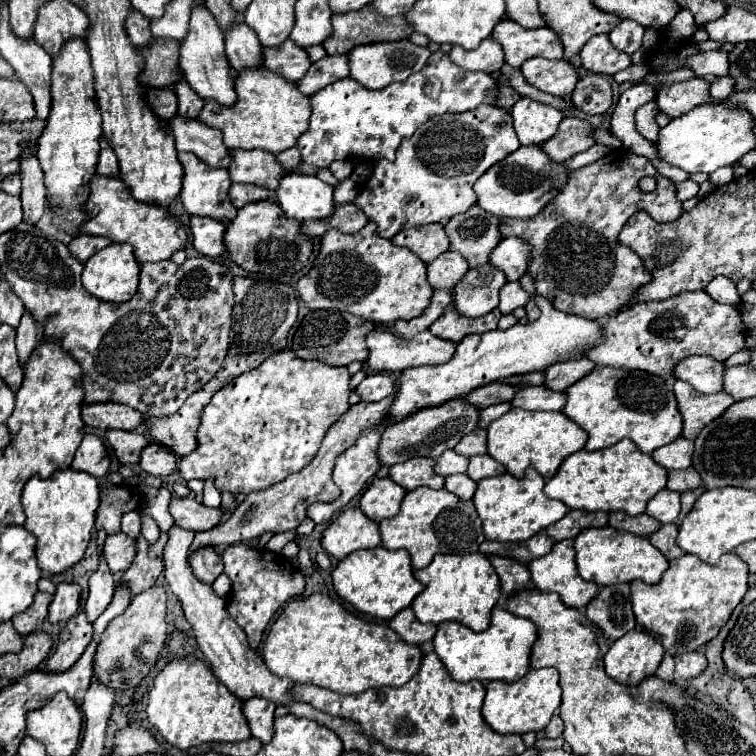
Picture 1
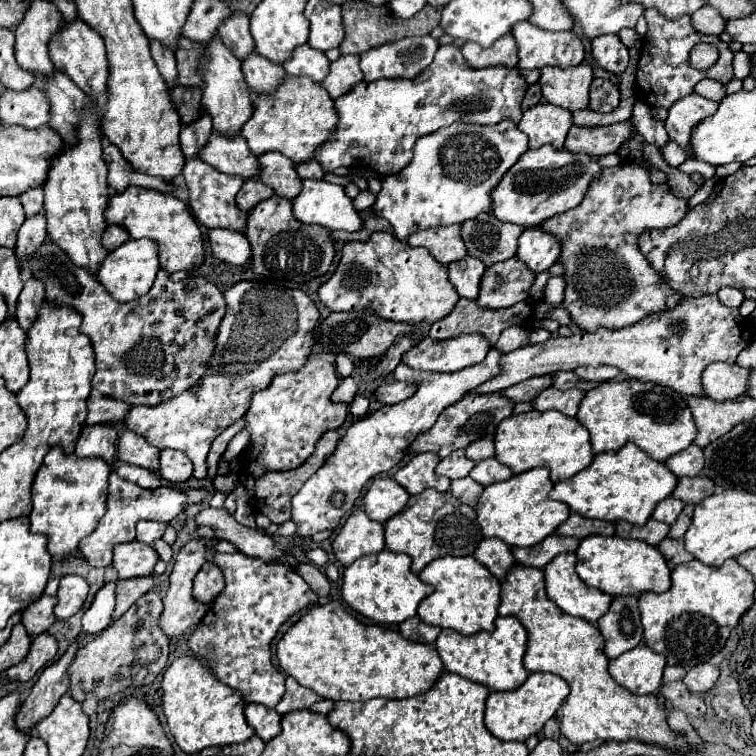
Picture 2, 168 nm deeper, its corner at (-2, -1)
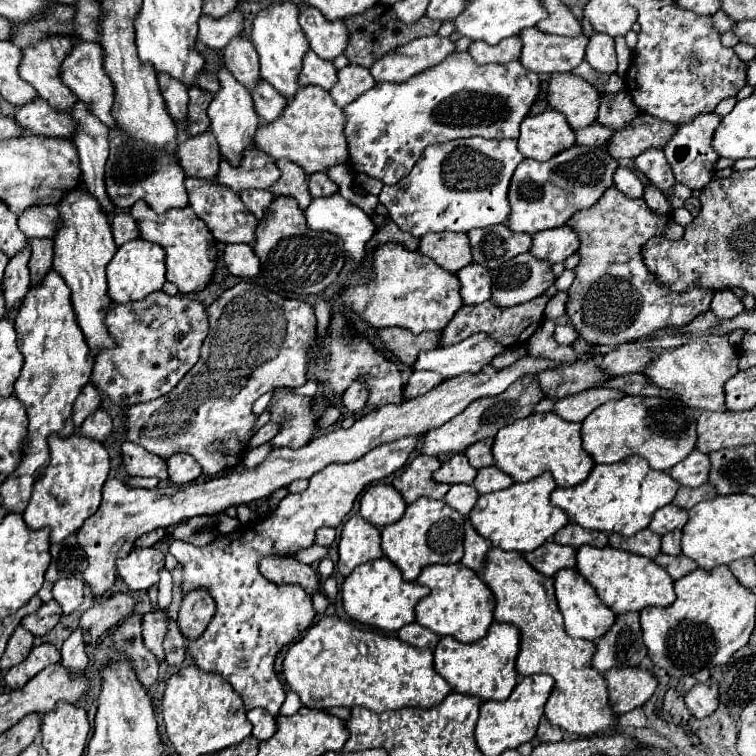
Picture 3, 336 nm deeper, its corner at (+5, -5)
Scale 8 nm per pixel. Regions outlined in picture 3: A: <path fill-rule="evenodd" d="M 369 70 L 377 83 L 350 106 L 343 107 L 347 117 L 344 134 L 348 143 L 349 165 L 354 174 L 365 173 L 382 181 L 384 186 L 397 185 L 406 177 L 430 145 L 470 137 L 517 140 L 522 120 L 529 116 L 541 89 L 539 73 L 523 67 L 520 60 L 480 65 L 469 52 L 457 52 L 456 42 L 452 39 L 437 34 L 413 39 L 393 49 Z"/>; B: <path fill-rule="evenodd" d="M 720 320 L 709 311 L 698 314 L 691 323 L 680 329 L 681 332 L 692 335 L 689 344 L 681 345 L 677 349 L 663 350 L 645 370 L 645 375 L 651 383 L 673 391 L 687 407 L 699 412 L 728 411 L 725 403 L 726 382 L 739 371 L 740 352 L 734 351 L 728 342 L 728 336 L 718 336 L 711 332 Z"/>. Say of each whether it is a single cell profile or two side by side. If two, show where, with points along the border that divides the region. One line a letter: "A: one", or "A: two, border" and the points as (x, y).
A: two, border (456, 52), (452, 52), (434, 66), (415, 74), (403, 82), (377, 82)
B: one

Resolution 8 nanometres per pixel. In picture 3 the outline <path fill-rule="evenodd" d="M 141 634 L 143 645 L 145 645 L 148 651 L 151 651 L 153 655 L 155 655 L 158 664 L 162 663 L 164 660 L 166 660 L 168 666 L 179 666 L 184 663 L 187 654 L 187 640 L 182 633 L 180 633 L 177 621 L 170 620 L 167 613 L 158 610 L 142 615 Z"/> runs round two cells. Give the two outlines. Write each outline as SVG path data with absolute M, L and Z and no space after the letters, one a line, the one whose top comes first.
M153 611L141 616L141 634L143 645L155 655L158 664L165 660L163 642L170 622L167 613Z
M170 620L170 622L168 622L163 649L168 666L179 666L184 663L187 654L187 640L182 633L180 633L177 621Z

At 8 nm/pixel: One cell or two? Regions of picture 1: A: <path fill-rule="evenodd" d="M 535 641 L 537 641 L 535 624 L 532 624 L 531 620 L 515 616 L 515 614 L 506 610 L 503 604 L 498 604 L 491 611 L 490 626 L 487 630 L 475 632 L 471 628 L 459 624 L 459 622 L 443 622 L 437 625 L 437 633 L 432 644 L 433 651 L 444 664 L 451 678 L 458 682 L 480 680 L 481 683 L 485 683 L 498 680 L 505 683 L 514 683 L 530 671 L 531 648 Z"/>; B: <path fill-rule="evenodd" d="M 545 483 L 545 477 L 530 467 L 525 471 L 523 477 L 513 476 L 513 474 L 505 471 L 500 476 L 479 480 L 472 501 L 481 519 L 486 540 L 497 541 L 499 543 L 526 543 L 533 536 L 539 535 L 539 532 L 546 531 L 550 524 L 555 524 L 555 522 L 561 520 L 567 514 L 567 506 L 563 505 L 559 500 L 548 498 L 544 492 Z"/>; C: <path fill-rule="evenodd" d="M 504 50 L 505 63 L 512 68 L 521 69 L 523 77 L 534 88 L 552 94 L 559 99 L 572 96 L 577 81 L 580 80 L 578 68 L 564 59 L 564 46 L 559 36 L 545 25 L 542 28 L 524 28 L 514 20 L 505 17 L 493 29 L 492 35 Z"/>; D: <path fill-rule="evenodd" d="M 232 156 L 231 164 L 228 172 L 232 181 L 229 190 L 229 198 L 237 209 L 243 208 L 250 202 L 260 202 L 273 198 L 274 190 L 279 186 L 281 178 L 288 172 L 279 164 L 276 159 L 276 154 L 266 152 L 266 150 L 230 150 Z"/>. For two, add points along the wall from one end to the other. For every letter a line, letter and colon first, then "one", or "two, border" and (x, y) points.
A: one
B: one
C: two, border (563, 59), (546, 59), (539, 56), (530, 57), (521, 68)
D: two, border (232, 183), (255, 183), (266, 187), (272, 192)

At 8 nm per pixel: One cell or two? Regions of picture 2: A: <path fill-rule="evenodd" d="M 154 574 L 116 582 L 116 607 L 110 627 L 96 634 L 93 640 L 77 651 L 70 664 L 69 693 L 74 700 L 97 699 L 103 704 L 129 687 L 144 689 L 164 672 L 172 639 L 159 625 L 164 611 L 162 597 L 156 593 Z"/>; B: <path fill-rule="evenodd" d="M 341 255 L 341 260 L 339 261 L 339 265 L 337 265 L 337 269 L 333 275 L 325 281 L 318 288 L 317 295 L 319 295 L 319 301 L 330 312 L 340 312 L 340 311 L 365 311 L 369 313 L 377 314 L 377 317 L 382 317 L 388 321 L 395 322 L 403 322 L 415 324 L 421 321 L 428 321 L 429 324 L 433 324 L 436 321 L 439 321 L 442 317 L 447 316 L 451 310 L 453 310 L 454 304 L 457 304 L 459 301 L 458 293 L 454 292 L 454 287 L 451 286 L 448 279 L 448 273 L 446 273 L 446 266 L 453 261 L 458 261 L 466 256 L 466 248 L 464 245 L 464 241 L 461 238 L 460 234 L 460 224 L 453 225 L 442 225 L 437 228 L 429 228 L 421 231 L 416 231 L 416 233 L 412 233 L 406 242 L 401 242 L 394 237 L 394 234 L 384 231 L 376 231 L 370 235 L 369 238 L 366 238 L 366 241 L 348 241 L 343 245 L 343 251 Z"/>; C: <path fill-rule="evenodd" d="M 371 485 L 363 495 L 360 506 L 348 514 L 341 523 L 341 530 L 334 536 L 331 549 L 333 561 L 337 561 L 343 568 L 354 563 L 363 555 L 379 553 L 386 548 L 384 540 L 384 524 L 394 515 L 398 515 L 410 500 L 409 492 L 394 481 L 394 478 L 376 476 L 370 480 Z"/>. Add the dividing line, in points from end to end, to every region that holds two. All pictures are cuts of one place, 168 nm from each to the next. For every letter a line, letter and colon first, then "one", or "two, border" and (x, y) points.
A: two, border (154, 589), (145, 592), (114, 620)
B: two, border (407, 241), (413, 247), (423, 246), (445, 266)
C: two, border (360, 505), (371, 518), (383, 524)

